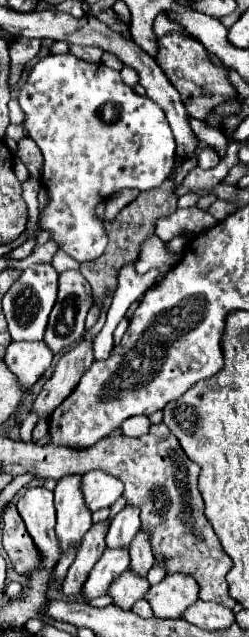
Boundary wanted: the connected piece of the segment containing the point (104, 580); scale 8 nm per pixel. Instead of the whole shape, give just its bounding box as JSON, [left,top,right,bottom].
[84,549,130,599]

